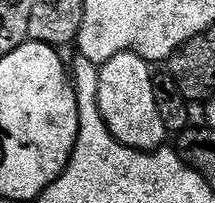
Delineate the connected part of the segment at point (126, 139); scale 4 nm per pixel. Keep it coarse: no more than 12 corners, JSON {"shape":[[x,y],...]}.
{"shape":[[137,52],[100,65],[97,105],[123,146],[152,152],[167,133],[154,70]]}

